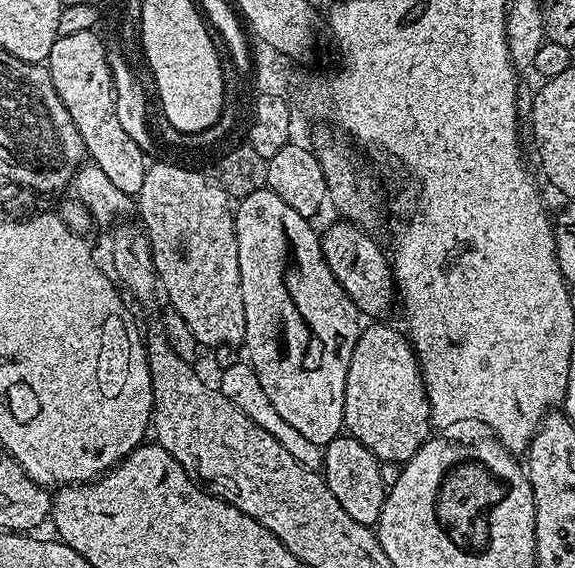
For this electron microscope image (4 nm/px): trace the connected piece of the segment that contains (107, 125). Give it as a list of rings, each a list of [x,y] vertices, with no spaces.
[[[78,31],[78,35],[57,37],[46,62],[48,74],[54,83],[54,91],[58,91],[58,99],[62,99],[66,111],[70,111],[70,119],[74,119],[74,127],[78,127],[78,135],[82,135],[84,151],[91,164],[102,167],[102,172],[121,191],[139,195],[150,161],[144,158],[147,157],[145,149],[130,139],[118,120],[115,84],[108,64],[109,50],[104,49],[98,34],[96,31]]]

